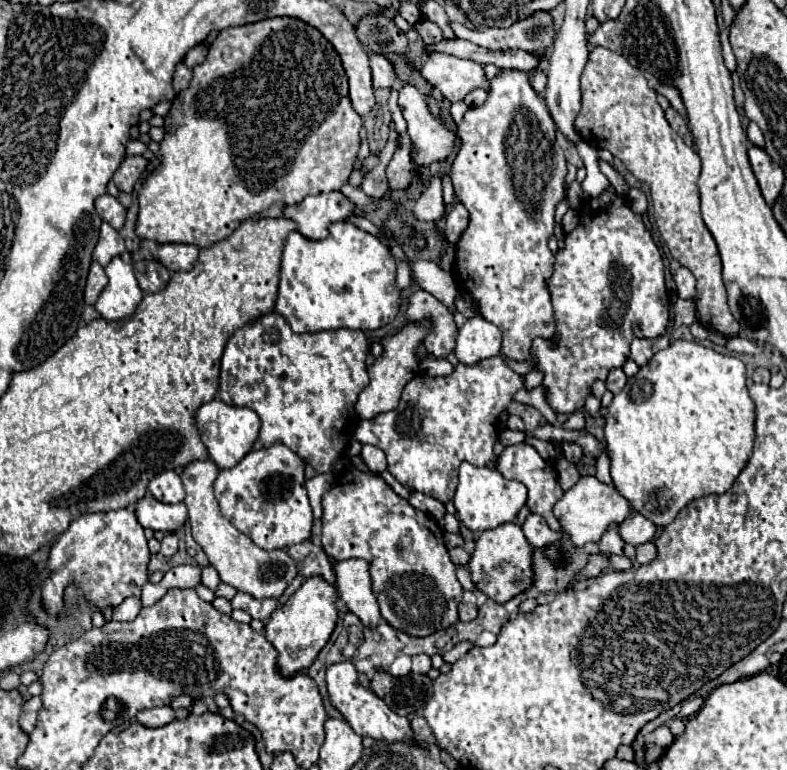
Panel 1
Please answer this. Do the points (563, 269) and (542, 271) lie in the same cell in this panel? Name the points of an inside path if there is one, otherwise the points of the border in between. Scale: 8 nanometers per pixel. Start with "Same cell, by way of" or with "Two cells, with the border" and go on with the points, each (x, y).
Two cells, with the border (554, 254), (554, 274), (548, 279), (548, 283), (554, 308), (554, 317), (556, 318), (555, 337)

